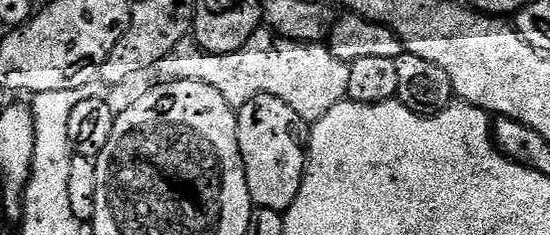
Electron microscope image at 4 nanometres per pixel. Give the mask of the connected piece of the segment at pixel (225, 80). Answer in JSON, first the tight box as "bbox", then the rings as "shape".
{"bbox":[153,28,350,124],"shape":[[[259,28],[242,48],[223,54],[206,54],[191,36],[184,38],[154,66],[153,72],[158,81],[195,80],[208,84],[236,110],[255,96],[275,96],[294,109],[306,124],[317,122],[335,104],[344,101],[350,88],[348,63],[339,61],[328,45],[287,40],[268,28]]]}

